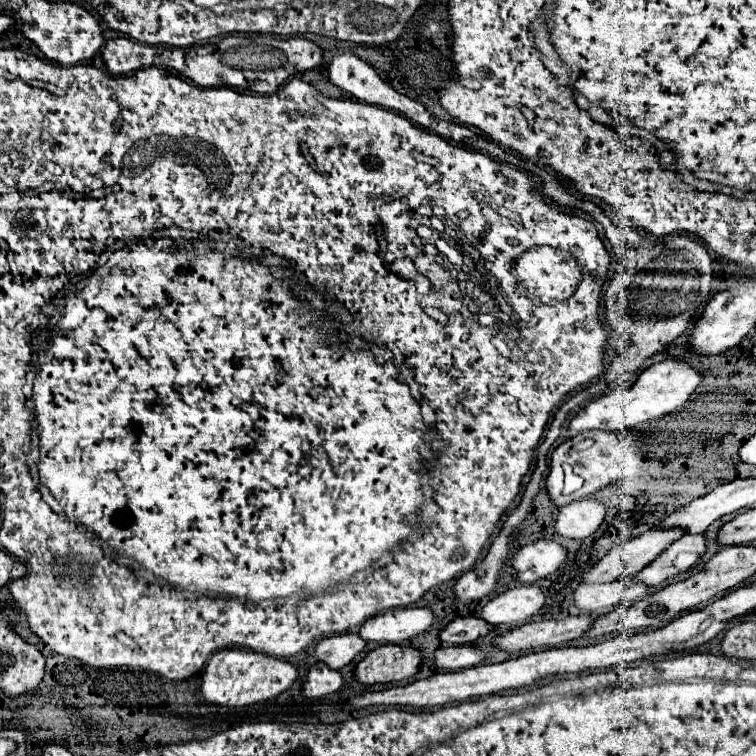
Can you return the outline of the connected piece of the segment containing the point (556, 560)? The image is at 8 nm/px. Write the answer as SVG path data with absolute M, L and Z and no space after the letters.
M541 539L519 549L511 559L513 577L525 583L535 583L555 573L567 559L567 549L555 539Z

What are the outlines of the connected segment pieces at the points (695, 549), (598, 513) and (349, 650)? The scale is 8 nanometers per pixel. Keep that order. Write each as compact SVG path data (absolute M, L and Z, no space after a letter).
M705 533L683 535L677 543L667 547L653 563L649 563L643 571L639 571L637 579L655 587L665 579L673 579L681 573L695 569L695 565L701 563L701 557L705 553L707 553Z
M577 499L559 509L555 531L569 539L585 539L593 535L605 521L607 507L599 499Z
M347 633L347 635L335 635L321 639L317 643L317 655L323 663L327 663L333 669L343 669L347 667L363 649L367 641L361 639L357 633Z

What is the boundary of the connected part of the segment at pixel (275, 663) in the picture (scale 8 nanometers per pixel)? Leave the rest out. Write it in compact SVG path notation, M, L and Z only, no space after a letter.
M221 649L209 659L203 671L201 693L213 705L245 707L245 705L253 705L253 703L277 697L279 693L287 691L297 681L297 677L299 677L299 671L289 661L269 657L265 653L245 651L245 649Z

